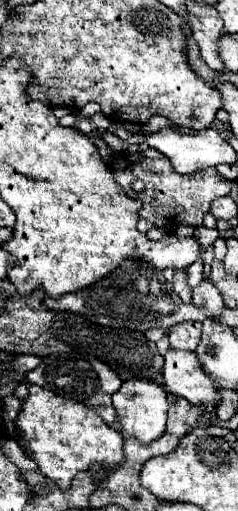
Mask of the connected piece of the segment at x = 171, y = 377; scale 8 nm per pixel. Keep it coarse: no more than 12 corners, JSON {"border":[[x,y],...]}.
{"border":[[195,352],[165,354],[165,390],[211,416],[219,404],[213,380]]}

